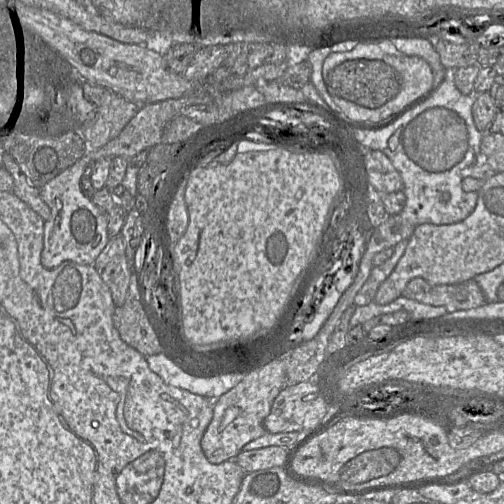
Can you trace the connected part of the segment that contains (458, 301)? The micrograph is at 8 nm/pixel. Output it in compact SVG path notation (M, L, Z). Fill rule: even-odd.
M416 277L405 286L402 296L432 306L444 306L447 312L486 304L486 298L474 279L456 284L433 285L421 277Z

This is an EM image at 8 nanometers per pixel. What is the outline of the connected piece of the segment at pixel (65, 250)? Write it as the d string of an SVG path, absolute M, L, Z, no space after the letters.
M84 157L80 158L40 189L43 201L51 210L50 218L44 224L44 245L41 253L41 262L46 269L54 269L67 261L93 265L110 239L106 214L81 190L81 179L87 168L85 160Z

